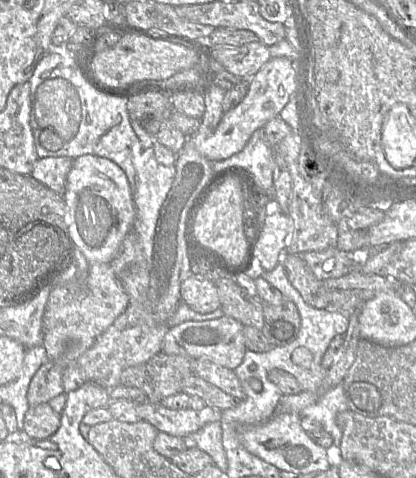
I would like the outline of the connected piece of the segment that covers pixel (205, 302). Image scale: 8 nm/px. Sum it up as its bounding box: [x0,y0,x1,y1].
[180,274,221,314]

